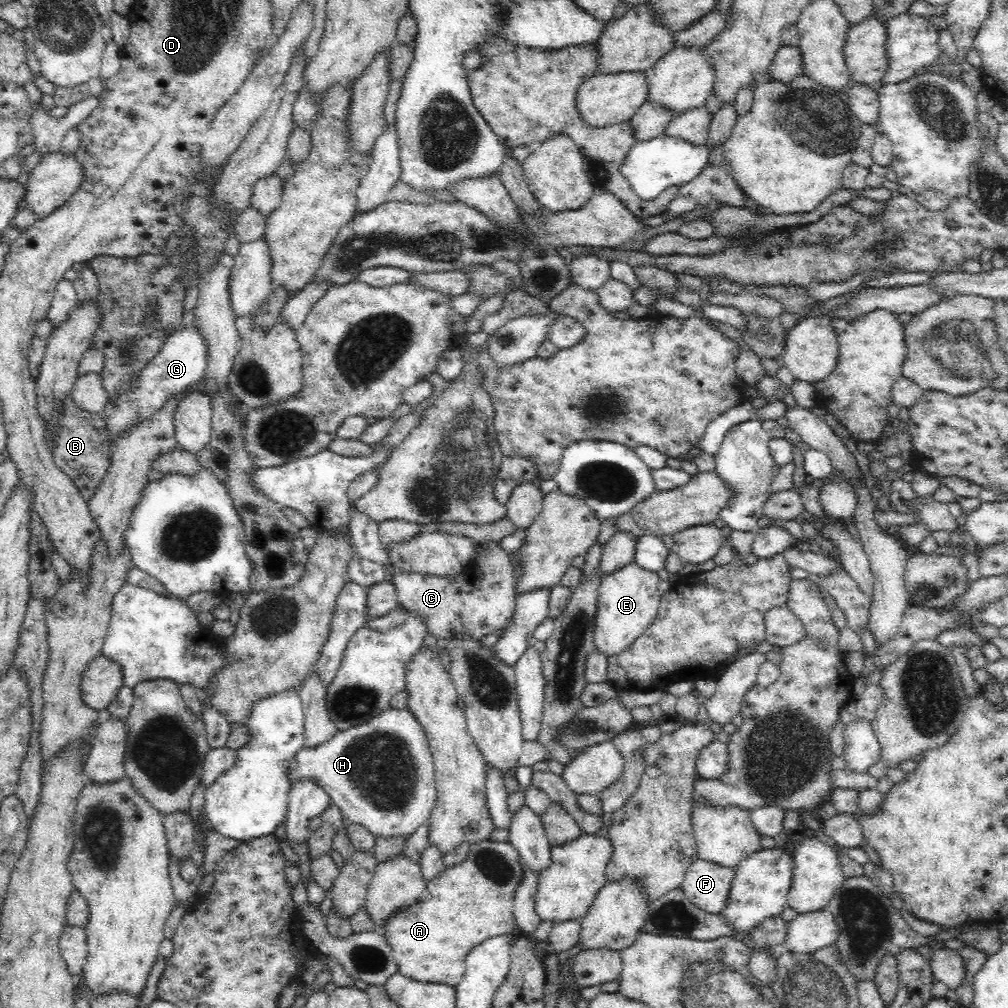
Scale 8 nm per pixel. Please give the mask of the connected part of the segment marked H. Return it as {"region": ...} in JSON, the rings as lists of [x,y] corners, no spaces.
{"region":[[[390,708],[364,724],[338,731],[320,746],[298,750],[290,760],[288,778],[292,783],[297,779],[314,779],[323,787],[331,802],[340,809],[342,816],[348,818],[351,823],[364,826],[366,830],[371,831],[374,838],[408,838],[420,826],[429,822],[436,804],[434,768],[427,736],[416,717],[408,708]]]}

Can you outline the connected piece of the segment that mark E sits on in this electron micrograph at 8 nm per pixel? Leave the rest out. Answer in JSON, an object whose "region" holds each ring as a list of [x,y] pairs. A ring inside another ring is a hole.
{"region":[[[634,561],[613,574],[603,576],[595,613],[594,645],[597,654],[608,658],[628,650],[656,617],[663,590],[664,585],[657,574],[641,570]]]}

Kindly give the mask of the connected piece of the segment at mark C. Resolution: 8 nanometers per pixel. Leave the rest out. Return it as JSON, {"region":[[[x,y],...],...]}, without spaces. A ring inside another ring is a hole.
{"region":[[[500,547],[500,552],[486,552],[486,556],[476,558],[476,568],[462,571],[454,580],[397,572],[391,584],[396,588],[399,607],[422,619],[427,633],[437,640],[454,636],[481,640],[512,621],[518,596],[515,582],[510,555]]]}

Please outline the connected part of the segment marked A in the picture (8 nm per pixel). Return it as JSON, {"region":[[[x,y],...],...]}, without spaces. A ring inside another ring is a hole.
{"region":[[[483,840],[470,846],[468,856],[460,864],[445,869],[434,879],[434,898],[421,900],[393,912],[381,928],[392,947],[399,972],[421,983],[444,983],[455,987],[464,974],[464,958],[472,946],[484,942],[484,938],[496,938],[496,934],[511,935],[517,922],[513,913],[513,898],[524,876],[523,864],[514,846]]]}

